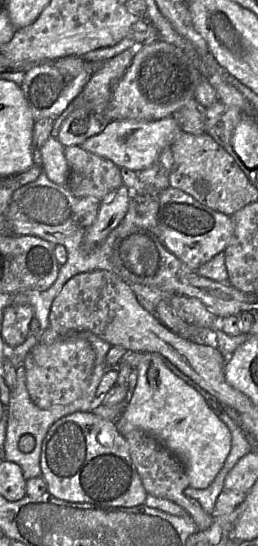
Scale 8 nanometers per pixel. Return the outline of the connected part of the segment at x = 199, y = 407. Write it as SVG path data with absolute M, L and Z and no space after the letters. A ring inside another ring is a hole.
M143 352L137 365L138 381L129 404L116 420L123 436L134 428L156 438L183 463L189 487L206 489L223 467L231 450L230 430L205 399L164 363L162 356Z

